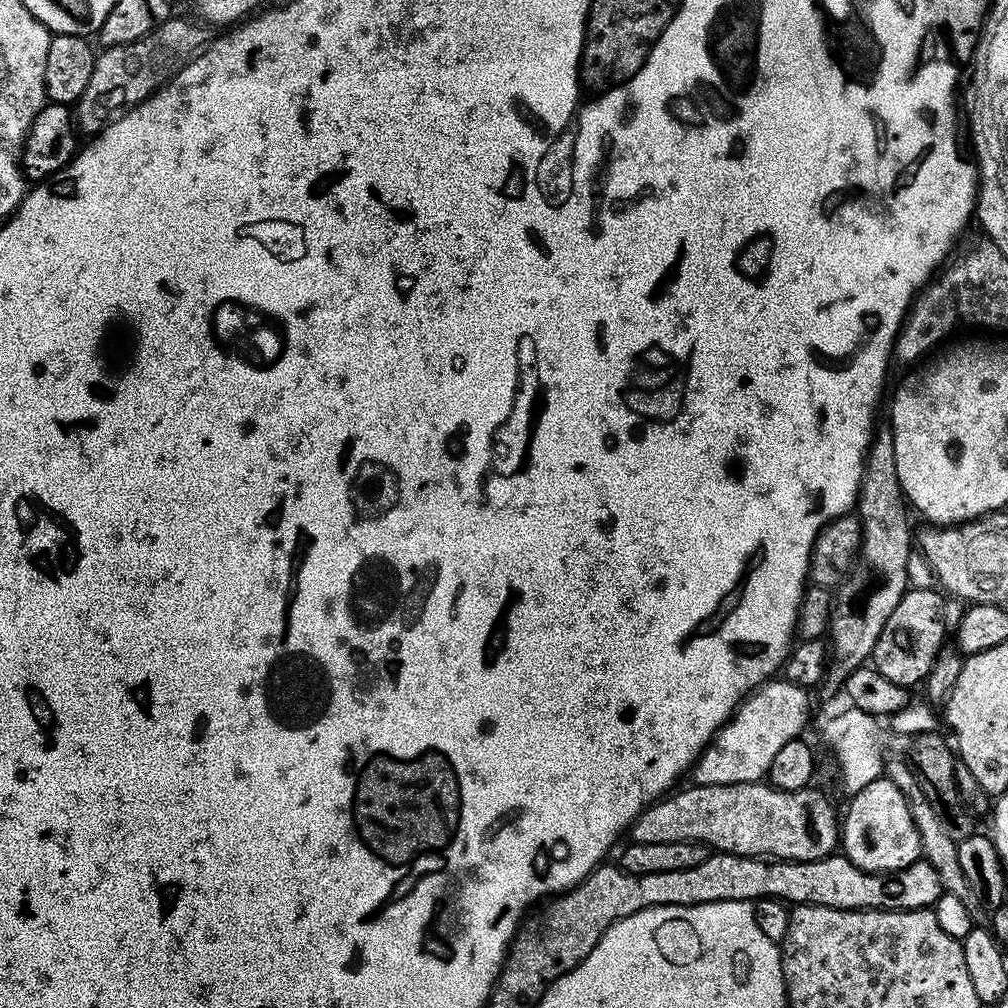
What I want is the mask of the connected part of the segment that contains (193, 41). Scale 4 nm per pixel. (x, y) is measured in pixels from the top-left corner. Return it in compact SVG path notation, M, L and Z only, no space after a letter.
M169 18L150 30L150 34L134 42L104 48L97 55L94 74L90 74L86 90L82 90L74 105L74 123L77 129L81 133L88 132L87 134L100 132L111 120L115 120L129 108L135 108L147 96L153 96L163 84L167 84L176 73L181 72L206 44L205 25L192 20Z

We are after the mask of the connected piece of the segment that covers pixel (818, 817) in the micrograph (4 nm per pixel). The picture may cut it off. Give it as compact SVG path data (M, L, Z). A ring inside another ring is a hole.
M764 782L691 787L649 804L630 825L631 843L699 842L716 852L778 860L821 860L837 851L842 828L835 806L820 792L784 792Z

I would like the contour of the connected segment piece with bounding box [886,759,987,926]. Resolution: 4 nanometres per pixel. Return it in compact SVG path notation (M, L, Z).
M889 759L886 764L886 778L902 790L902 794L908 800L910 814L914 818L914 826L920 831L920 851L923 859L928 861L940 879L940 887L944 892L954 894L954 898L962 898L962 904L966 906L967 912L970 913L975 925L983 925L986 921L987 911L980 900L973 892L973 888L966 880L966 874L962 874L962 866L958 866L958 850L956 849L957 841L952 839L950 834L946 834L944 824L938 818L938 814L930 806L930 802L924 797L924 791L920 781L916 779L916 773L912 771L909 761Z

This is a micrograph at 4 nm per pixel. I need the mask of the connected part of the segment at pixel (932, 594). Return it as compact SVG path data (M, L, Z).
M909 587L902 602L894 606L894 614L890 614L886 626L882 626L882 634L878 634L878 642L870 657L871 667L877 668L882 678L905 686L919 685L928 676L928 671L932 669L932 663L941 648L945 647L945 597L933 588Z

